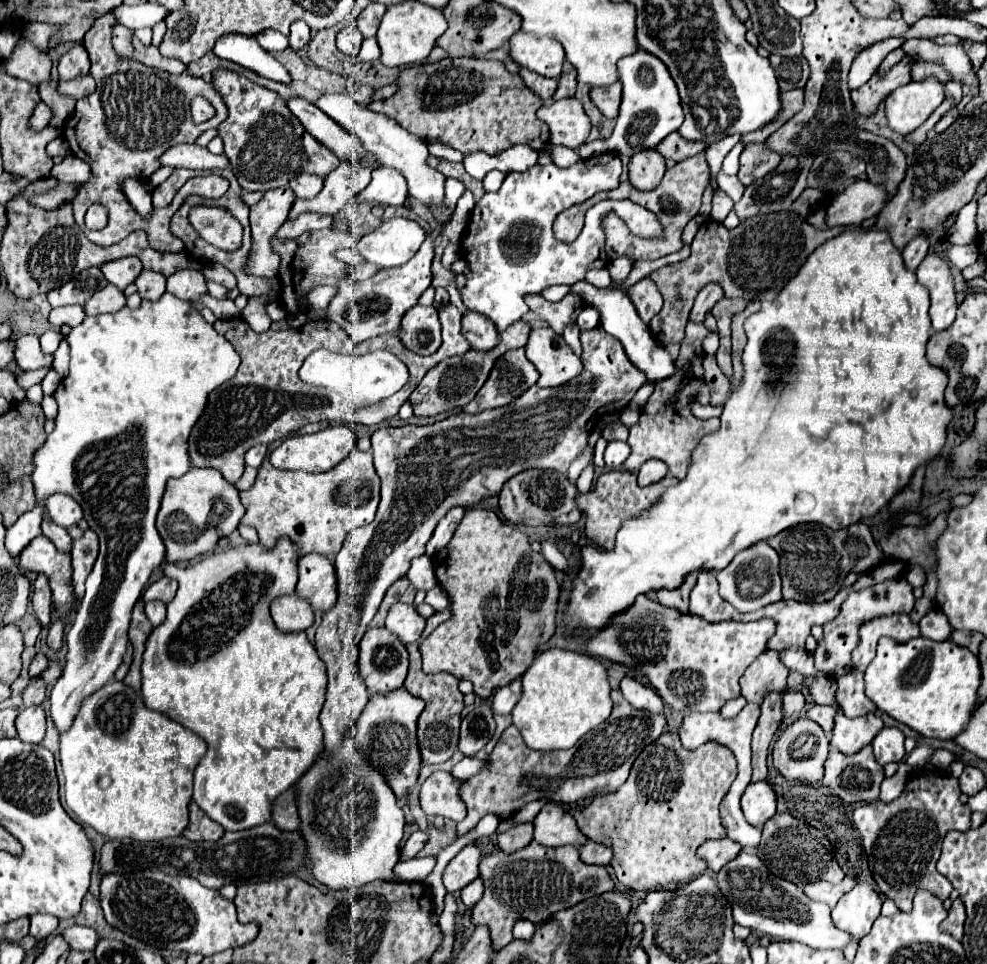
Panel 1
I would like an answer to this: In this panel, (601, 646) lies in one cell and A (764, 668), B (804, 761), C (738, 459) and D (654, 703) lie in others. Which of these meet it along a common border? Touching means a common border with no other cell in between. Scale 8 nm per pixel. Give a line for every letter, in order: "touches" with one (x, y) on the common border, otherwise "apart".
A: touches (747, 668)
B: apart
C: touches (617, 612)
D: touches (658, 692)

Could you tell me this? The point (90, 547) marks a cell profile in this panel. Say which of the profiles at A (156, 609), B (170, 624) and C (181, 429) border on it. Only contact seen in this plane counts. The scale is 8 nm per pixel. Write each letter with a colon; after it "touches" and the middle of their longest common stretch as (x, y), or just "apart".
A: apart
B: apart
C: touches (94, 563)

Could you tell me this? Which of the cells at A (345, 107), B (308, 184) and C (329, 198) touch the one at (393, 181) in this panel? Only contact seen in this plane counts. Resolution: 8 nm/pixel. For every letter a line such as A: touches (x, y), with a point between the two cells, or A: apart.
A: touches (401, 175)
B: apart
C: touches (364, 187)

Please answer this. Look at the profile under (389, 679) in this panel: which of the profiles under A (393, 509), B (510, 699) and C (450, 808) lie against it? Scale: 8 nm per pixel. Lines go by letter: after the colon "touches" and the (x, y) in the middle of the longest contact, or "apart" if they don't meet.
A: touches (357, 664)
B: apart
C: apart

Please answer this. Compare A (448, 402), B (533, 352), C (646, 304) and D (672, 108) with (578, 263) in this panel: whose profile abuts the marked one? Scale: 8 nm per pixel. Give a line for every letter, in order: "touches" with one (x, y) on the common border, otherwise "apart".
A: touches (511, 324)
B: apart
C: apart
D: touches (601, 154)

